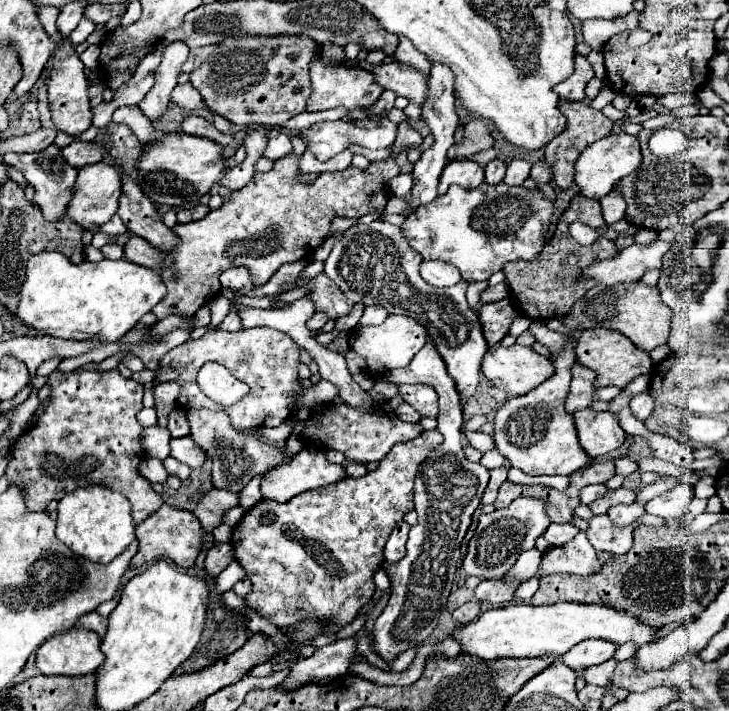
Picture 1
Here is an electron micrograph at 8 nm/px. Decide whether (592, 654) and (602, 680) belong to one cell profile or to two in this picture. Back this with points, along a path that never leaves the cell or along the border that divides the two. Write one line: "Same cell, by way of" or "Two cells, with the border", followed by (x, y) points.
Two cells, with the border (579, 674), (583, 670), (586, 670), (591, 666), (603, 664), (603, 662), (607, 662), (607, 660), (613, 658)

